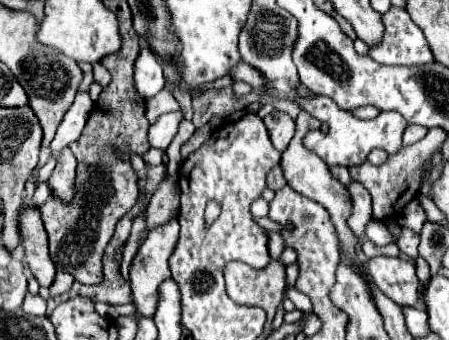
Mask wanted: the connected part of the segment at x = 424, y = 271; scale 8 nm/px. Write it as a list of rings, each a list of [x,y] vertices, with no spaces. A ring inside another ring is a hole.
[[[421,256],[415,260],[415,266],[417,266],[417,278],[419,278],[419,282],[421,282],[421,294],[423,294],[425,288],[427,288],[427,282],[431,280],[429,266],[427,266],[427,262],[425,262]]]

